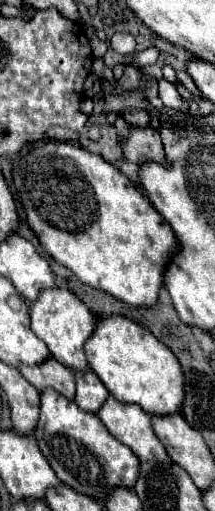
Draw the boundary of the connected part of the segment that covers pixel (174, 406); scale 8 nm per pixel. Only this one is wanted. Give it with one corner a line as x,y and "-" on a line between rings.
121,315
97,319
85,343
85,355
89,367
121,403
135,403
147,413
179,413
179,401
183,401
181,365
171,349
157,341
143,325

